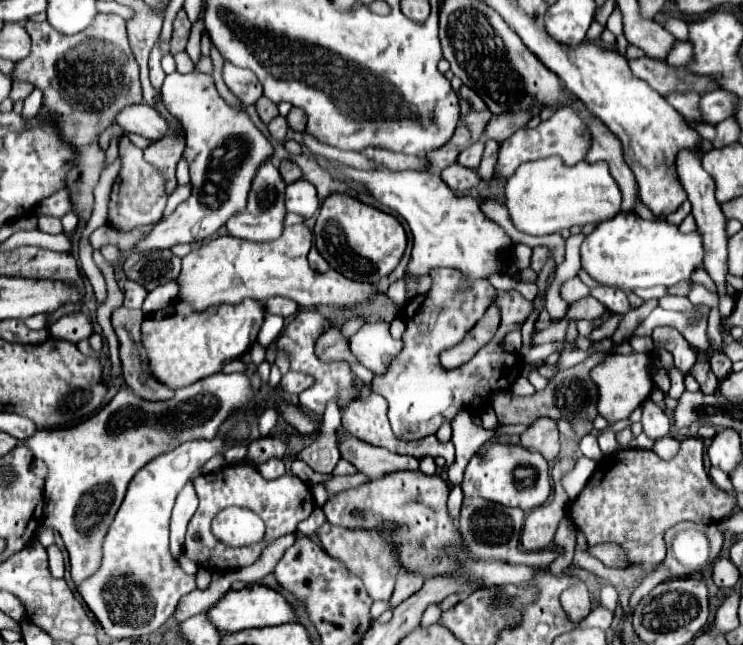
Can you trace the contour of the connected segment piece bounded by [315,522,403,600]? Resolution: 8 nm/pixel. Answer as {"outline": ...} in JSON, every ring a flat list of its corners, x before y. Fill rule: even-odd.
{"outline":[[325,522,321,528,317,528,315,536,331,556,337,556,353,574,357,574,363,580,365,590,373,600,389,600,393,594,395,578,403,570,403,566,397,560,399,544,393,540,387,540,397,530,399,526,389,522,385,522,381,528,343,528,343,526,333,526]]}

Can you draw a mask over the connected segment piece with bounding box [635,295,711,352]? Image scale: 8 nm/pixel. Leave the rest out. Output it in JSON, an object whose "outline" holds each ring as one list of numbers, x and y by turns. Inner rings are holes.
{"outline":[[671,295,659,299,658,306,661,308,655,308,649,314,649,318,639,324,639,328,635,330,637,336,649,336,657,326,673,326,683,332,683,336,689,340,691,346,695,344,707,352,711,350,711,342,707,334,710,311,699,313,687,297]]}

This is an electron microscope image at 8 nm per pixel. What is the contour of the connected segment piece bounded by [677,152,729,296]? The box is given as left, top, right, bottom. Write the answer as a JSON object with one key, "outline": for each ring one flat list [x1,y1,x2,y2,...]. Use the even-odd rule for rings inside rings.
{"outline":[[681,152,677,156,677,170,679,170,679,178,681,184,689,196,689,202,693,204,693,216,697,220,697,230,701,234,703,246,705,246,705,258,703,258,703,268,707,270,707,274,715,280,719,296,726,295,725,284,727,282,727,218,721,210,721,204,715,200,715,184,713,178,707,176,707,172,701,166,701,156,697,152]]}

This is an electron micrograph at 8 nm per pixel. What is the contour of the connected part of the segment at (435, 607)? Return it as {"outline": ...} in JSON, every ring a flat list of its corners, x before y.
{"outline":[[431,604,431,606,427,606,427,610,423,612,423,618,421,618,421,626,431,626,431,624,439,622,441,614,443,614,443,612,441,612,439,604]]}

